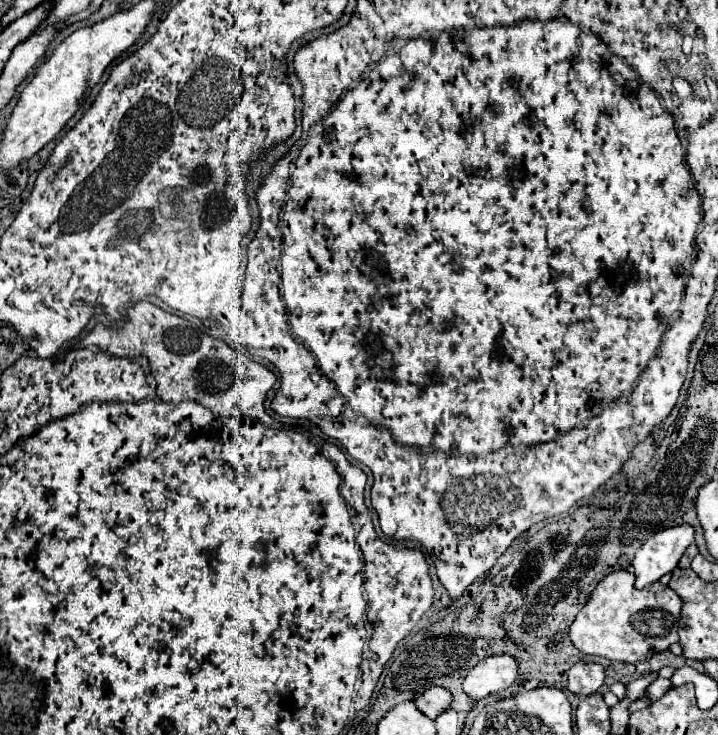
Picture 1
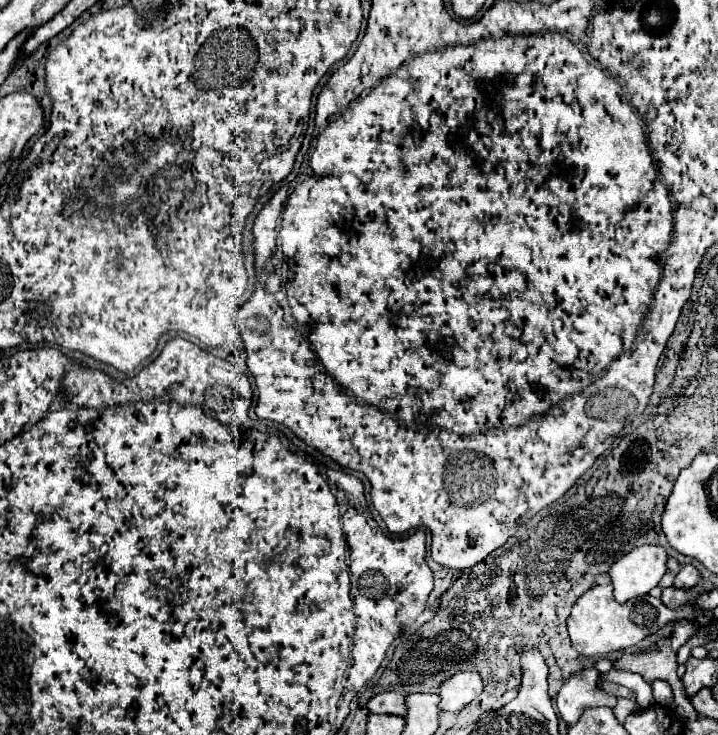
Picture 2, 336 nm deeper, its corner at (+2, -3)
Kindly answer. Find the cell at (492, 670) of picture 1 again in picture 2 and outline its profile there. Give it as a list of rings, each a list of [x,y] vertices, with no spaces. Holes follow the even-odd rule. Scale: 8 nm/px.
[[[458,672],[440,684],[440,708],[446,712],[458,712],[482,692],[484,684],[478,672]]]

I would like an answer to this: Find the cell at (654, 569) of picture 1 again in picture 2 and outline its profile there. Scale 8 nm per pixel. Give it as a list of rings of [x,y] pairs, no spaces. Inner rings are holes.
[[[638,546],[616,560],[610,568],[614,598],[624,604],[648,594],[666,574],[666,552],[662,546]]]

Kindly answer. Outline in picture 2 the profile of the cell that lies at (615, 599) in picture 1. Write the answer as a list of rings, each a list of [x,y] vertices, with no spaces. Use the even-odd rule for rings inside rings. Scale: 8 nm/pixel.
[[[610,584],[594,586],[594,588],[586,590],[580,596],[580,600],[572,606],[572,614],[568,616],[568,634],[570,634],[572,646],[580,654],[598,656],[598,654],[608,654],[608,652],[616,652],[616,650],[634,646],[676,618],[678,620],[684,618],[682,610],[670,610],[662,604],[662,600],[652,598],[648,594],[644,598],[636,598],[626,604],[620,604],[614,600]]]

